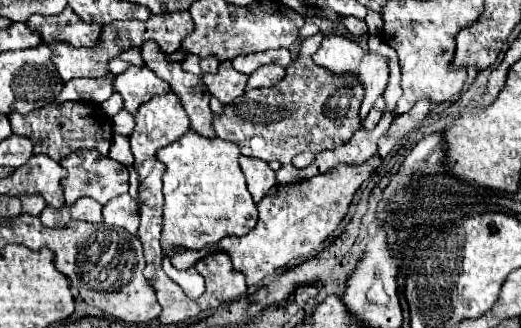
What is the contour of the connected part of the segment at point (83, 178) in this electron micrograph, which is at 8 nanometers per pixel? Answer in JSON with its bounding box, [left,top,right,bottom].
[60,150,128,206]

